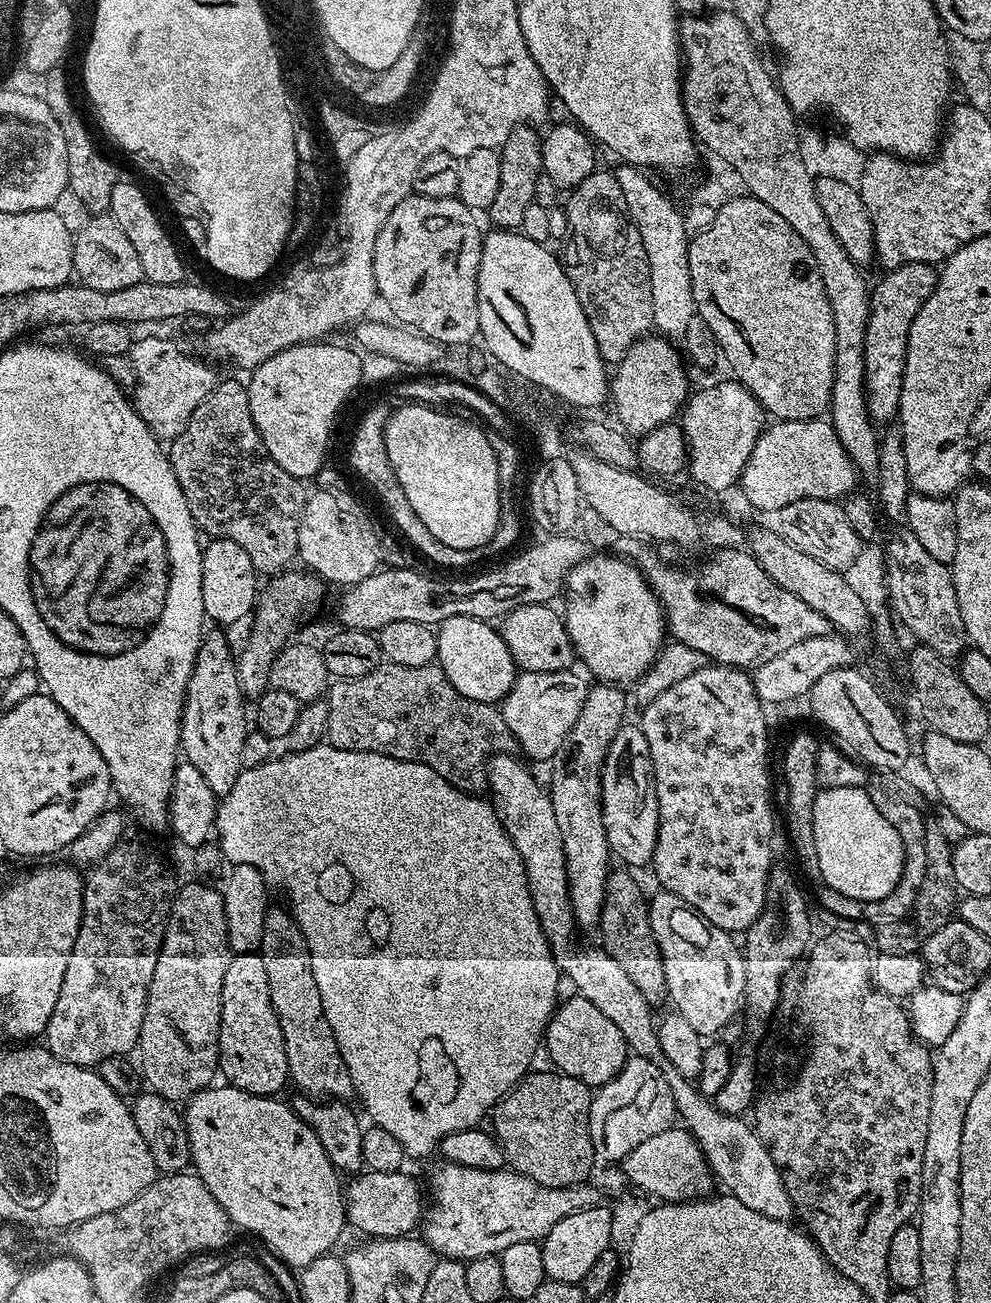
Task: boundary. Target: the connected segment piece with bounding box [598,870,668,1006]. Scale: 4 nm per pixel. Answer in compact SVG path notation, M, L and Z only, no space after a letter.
M612 870L608 874L606 890L604 891L604 905L602 906L602 914L598 925L601 940L599 940L599 943L609 955L617 960L618 965L626 970L627 977L638 986L638 990L642 992L642 997L646 998L646 1002L651 1006L657 1006L662 1002L665 1003L668 991L666 990L666 974L662 970L662 954L658 950L658 942L654 942L654 930L650 930L650 922L648 921L649 897L644 896L639 882L632 877L635 875L631 871L620 871L624 872Z

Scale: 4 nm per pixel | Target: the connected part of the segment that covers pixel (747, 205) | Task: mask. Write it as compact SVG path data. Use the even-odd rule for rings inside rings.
M753 196L736 197L711 216L712 221L688 241L690 286L696 314L710 326L723 363L732 367L731 375L754 394L769 417L777 421L823 417L832 403L836 373L834 314L830 314L814 254L775 210Z

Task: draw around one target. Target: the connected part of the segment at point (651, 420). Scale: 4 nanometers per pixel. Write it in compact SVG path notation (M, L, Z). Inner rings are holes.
M649 334L630 346L626 358L615 365L610 376L610 404L616 407L619 427L639 438L645 432L669 423L683 409L690 395L685 357L671 339Z

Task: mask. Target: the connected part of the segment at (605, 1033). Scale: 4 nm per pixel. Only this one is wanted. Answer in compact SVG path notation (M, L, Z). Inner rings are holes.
M572 994L568 1001L561 1003L552 1013L547 1028L544 1029L543 1047L548 1047L548 1056L553 1060L555 1071L564 1073L570 1078L578 1078L578 1082L588 1085L595 1090L601 1088L606 1082L613 1080L624 1069L624 1063L630 1058L627 1042L617 1026L610 1022L601 1010L586 998Z

